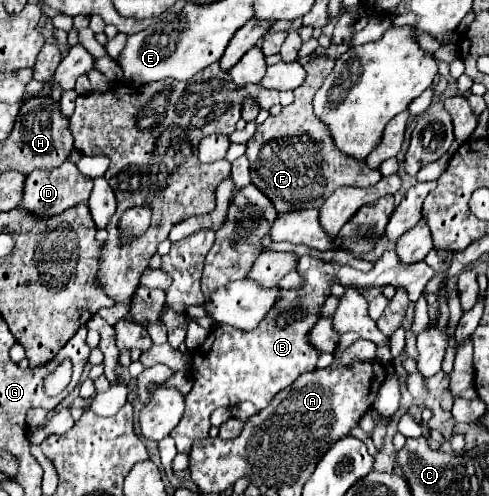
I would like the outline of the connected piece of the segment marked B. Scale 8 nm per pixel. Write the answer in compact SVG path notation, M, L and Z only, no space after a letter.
M384 252L382 258L372 266L370 272L358 272L352 266L332 264L314 256L302 256L298 260L296 272L302 276L304 284L300 290L282 290L278 302L270 308L262 324L254 330L244 332L218 324L210 330L208 338L200 348L192 352L190 374L192 390L184 396L184 416L180 424L172 430L178 452L190 452L194 440L208 438L210 414L220 406L236 406L240 402L252 402L258 410L264 410L272 398L288 388L300 374L312 372L316 368L320 352L310 344L308 334L320 318L320 308L330 296L330 284L338 282L344 288L382 288L394 286L404 288L410 302L416 302L428 280L434 278L434 270L426 262L402 264L394 252Z

